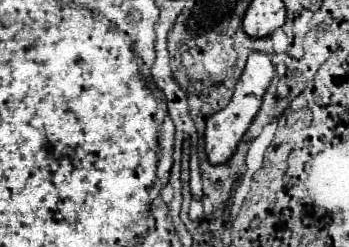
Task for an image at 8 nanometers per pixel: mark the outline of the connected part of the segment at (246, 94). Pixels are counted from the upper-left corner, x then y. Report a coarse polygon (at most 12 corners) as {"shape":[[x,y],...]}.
{"shape":[[252,53],[230,103],[208,117],[212,165],[234,155],[258,115],[274,65]]}

